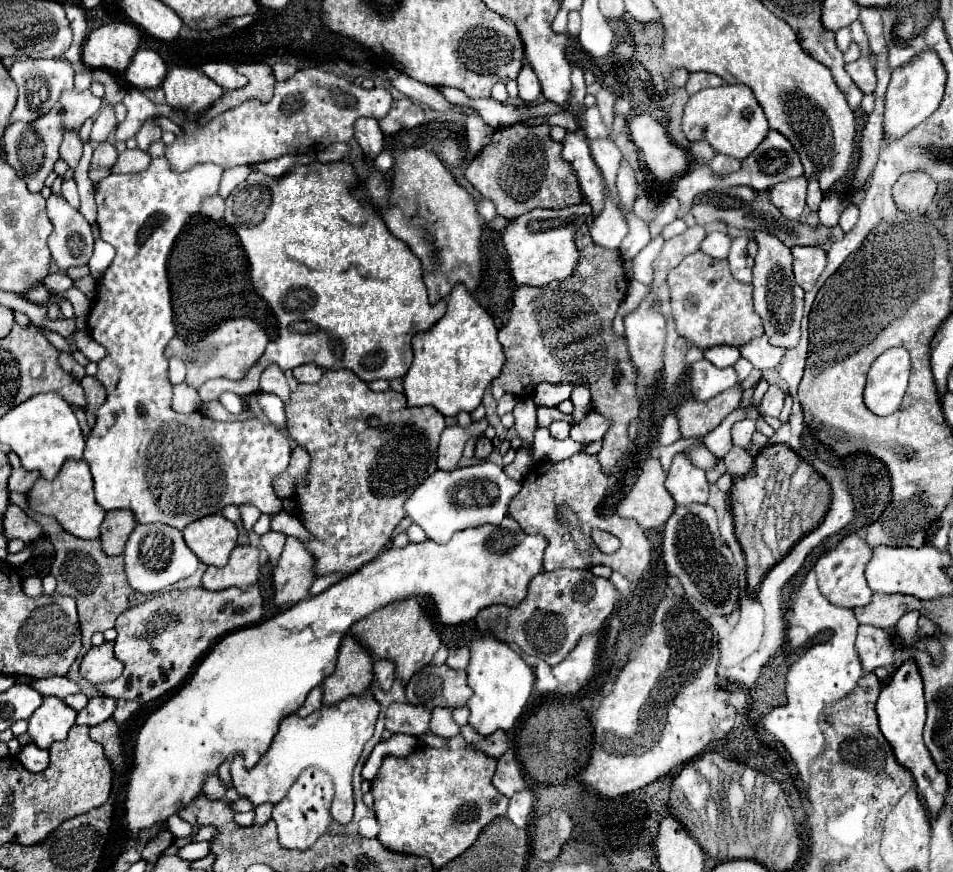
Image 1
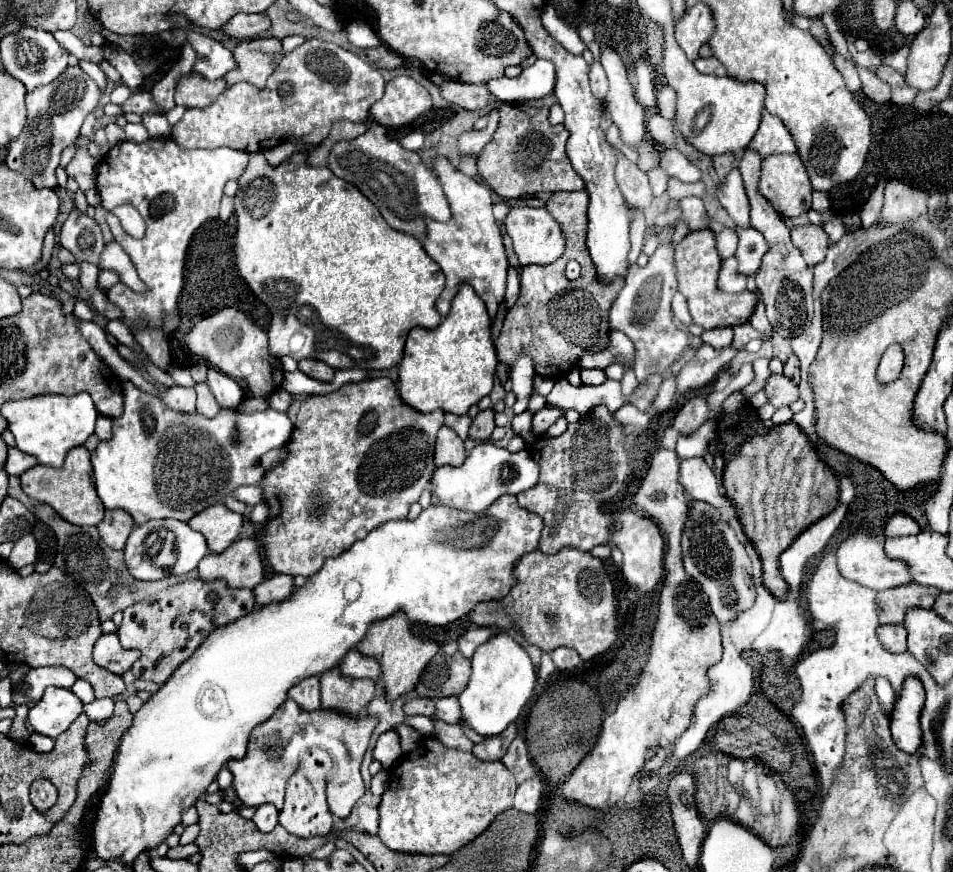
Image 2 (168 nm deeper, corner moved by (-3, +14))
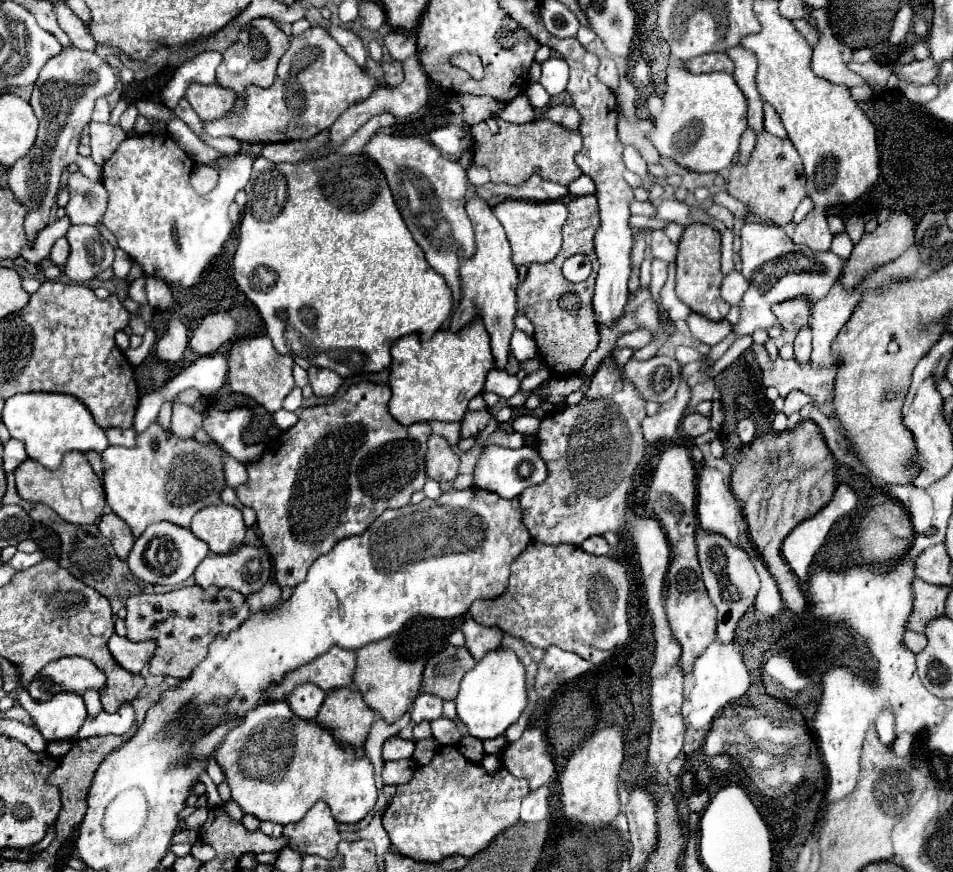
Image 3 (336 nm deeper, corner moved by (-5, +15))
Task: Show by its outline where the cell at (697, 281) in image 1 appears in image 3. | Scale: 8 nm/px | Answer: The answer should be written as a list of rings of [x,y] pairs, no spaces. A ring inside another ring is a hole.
[[[694,223],[686,227],[676,255],[676,295],[696,313],[720,321],[730,311],[730,305],[720,299],[720,282],[723,279],[721,271],[721,235],[710,225]]]

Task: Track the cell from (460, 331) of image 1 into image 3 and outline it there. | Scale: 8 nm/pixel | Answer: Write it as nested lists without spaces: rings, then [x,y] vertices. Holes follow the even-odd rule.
[[[474,321],[458,333],[438,331],[430,341],[420,343],[418,335],[406,335],[392,343],[392,367],[388,385],[392,399],[390,415],[402,425],[420,421],[462,421],[468,401],[480,395],[486,373],[494,367],[490,337],[482,321]]]

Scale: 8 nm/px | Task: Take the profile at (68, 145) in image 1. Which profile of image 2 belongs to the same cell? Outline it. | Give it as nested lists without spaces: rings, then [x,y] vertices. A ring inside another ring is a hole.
[[[78,136],[76,142],[74,142],[76,154],[70,160],[70,164],[66,166],[68,176],[78,182],[82,192],[86,192],[92,186],[96,186],[96,164],[98,164],[98,160],[94,156],[90,156],[88,144],[90,144],[90,138]]]

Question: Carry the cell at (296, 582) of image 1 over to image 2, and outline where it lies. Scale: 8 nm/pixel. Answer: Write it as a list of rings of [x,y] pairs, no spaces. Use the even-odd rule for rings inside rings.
[[[274,574],[268,580],[264,580],[262,584],[258,584],[254,588],[254,594],[256,594],[258,604],[270,604],[270,602],[282,602],[282,600],[290,598],[292,590],[296,590],[294,576]]]

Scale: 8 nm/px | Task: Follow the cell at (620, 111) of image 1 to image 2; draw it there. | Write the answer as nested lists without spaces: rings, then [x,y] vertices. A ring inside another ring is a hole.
[[[602,48],[602,66],[610,82],[604,106],[610,110],[614,124],[620,128],[620,140],[636,150],[646,136],[644,108],[638,104],[634,88],[628,82],[626,66],[622,64],[620,56],[614,50]]]

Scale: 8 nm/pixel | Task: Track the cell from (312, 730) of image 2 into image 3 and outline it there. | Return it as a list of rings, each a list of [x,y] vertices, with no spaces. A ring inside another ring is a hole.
[[[286,701],[266,703],[246,713],[244,723],[234,727],[214,753],[216,763],[226,775],[226,783],[232,791],[232,799],[242,807],[244,813],[254,815],[260,821],[272,821],[278,825],[288,825],[300,821],[306,811],[316,803],[324,801],[336,823],[358,823],[376,805],[376,785],[372,763],[360,751],[348,751],[340,747],[328,729],[322,729],[314,721],[298,719]]]

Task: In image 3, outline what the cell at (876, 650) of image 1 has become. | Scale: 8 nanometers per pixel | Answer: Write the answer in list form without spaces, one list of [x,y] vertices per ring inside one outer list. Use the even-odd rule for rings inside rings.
[[[906,631],[906,635],[904,635],[904,641],[906,641],[908,649],[912,649],[914,653],[920,653],[920,651],[926,647],[926,643],[928,643],[928,639],[926,639],[924,635],[920,635],[920,633],[914,633],[914,631]]]

